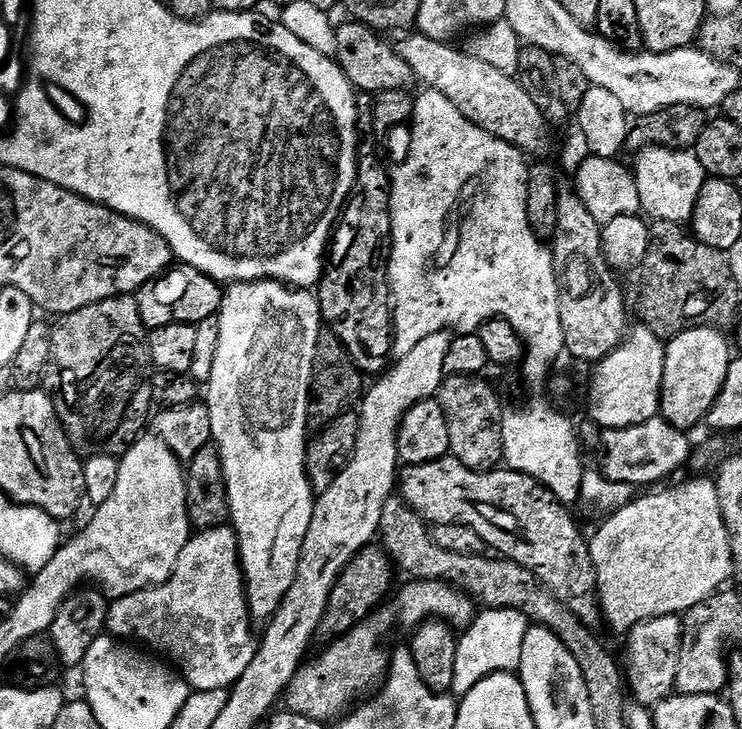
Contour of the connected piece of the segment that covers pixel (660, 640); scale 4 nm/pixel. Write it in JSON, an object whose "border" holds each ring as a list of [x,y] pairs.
{"border":[[[671,616],[659,620],[644,620],[633,626],[627,633],[628,649],[622,658],[622,668],[626,673],[626,688],[640,704],[655,706],[671,693],[676,685],[676,674],[682,651],[682,632],[677,621]]]}

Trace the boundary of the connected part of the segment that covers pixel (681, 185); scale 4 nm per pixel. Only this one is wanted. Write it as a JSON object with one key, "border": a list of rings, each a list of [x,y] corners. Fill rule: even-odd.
{"border":[[[641,148],[635,153],[634,175],[640,199],[640,212],[653,216],[653,221],[683,225],[691,221],[696,199],[706,179],[704,168],[697,161],[695,151],[674,148]]]}

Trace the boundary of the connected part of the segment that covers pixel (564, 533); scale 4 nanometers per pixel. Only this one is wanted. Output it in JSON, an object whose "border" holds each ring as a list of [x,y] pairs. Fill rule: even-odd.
{"border":[[[447,454],[436,461],[426,462],[422,465],[407,465],[401,467],[398,472],[398,496],[399,499],[403,500],[404,503],[420,517],[421,520],[427,522],[429,525],[457,524],[460,528],[469,528],[482,543],[489,544],[489,546],[493,548],[491,551],[495,553],[497,557],[512,560],[518,566],[530,570],[530,574],[534,574],[534,578],[538,578],[540,585],[550,594],[554,594],[554,598],[558,598],[558,602],[565,604],[580,620],[592,622],[592,619],[594,619],[595,616],[597,619],[598,608],[594,603],[595,573],[592,571],[593,553],[591,551],[588,552],[588,544],[584,541],[584,536],[580,533],[579,526],[572,521],[572,516],[568,513],[571,511],[569,511],[565,505],[559,504],[559,502],[556,501],[537,480],[511,470],[503,470],[504,472],[500,471],[501,470],[485,470],[483,472],[475,472],[466,466],[462,466],[462,462],[458,462],[455,456]]]}

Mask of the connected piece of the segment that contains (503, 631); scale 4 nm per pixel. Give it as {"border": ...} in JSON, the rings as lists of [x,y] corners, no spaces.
{"border":[[[493,608],[484,610],[463,629],[456,645],[454,678],[451,691],[456,694],[469,692],[482,678],[495,672],[507,672],[520,667],[522,642],[526,638],[530,621],[515,608]]]}

